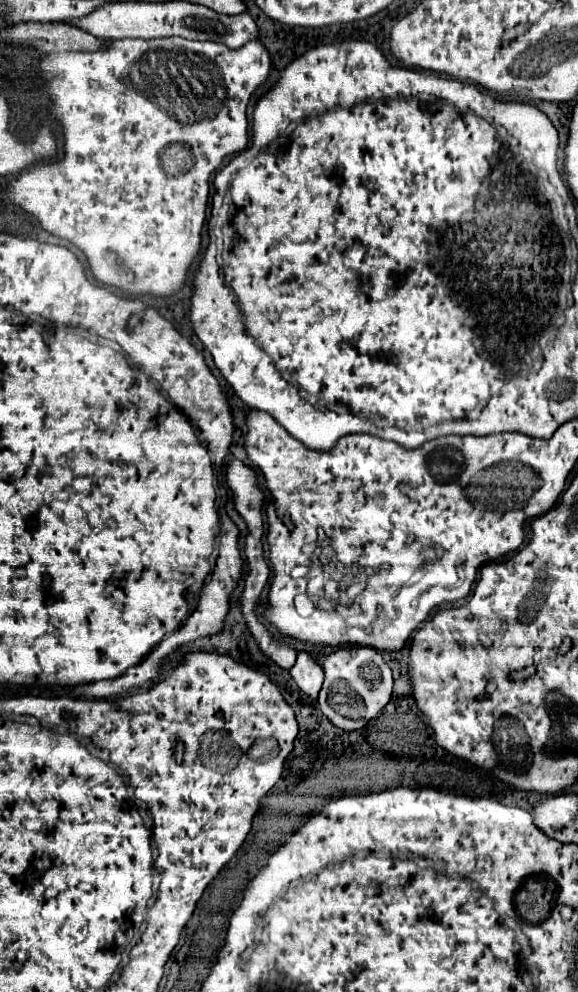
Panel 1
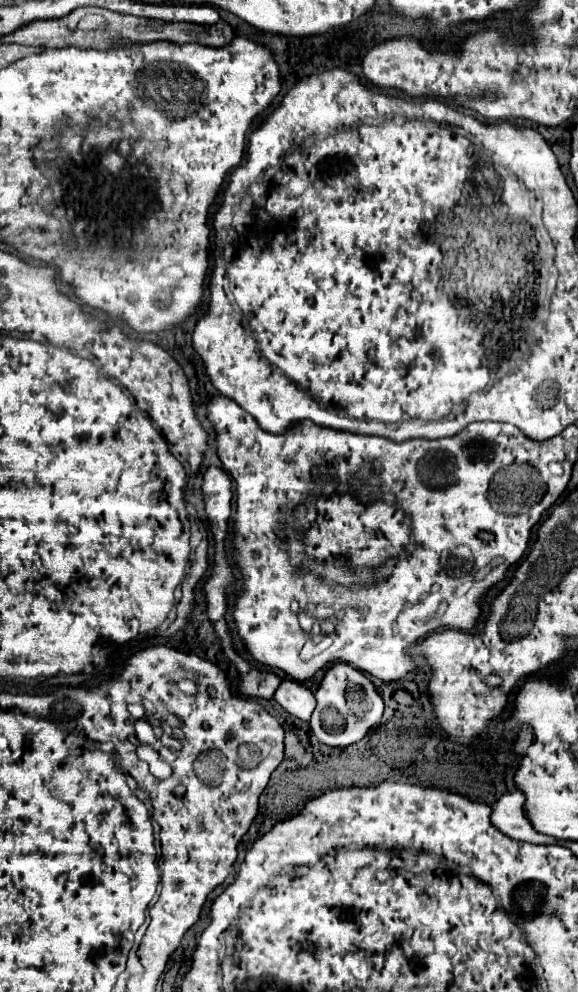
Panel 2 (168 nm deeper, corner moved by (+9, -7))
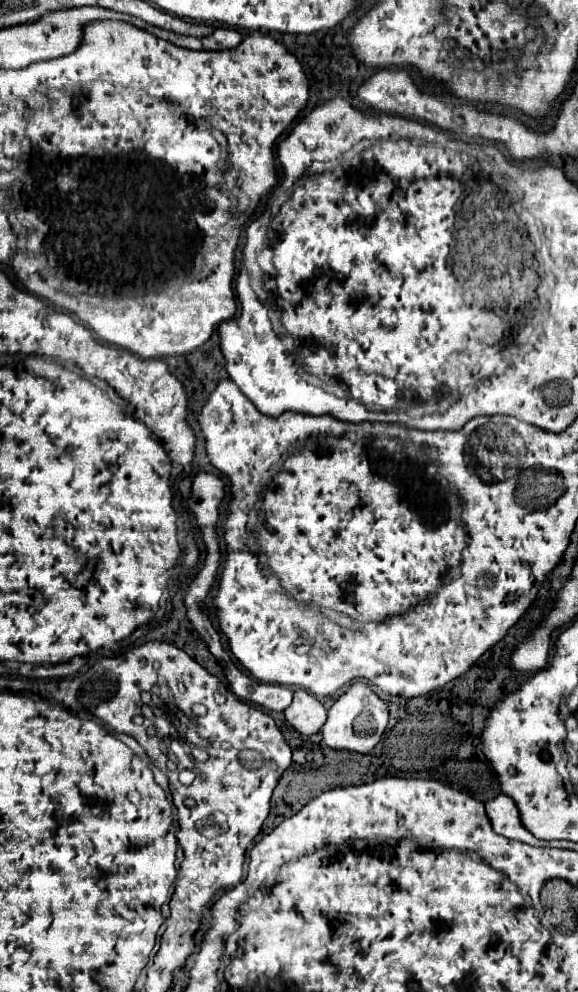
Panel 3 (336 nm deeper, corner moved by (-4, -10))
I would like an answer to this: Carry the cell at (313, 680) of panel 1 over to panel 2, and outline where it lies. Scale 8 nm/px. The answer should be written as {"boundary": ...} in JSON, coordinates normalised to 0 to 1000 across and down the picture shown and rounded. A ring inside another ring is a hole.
{"boundary":[[[502,683],[488,685],[488,690],[481,692],[481,696],[474,700],[474,706],[488,714],[495,714],[502,720],[509,720],[522,726],[536,726],[536,720],[547,712],[540,696],[512,685],[502,685]]]}

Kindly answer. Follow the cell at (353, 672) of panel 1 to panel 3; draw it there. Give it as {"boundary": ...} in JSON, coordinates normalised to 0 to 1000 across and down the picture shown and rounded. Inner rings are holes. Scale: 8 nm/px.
{"boundary":[[[614,689],[569,715],[566,729],[555,735],[559,747],[573,755],[638,759],[656,749],[656,745],[659,745],[659,741],[663,741],[663,737],[670,733],[670,725],[673,725],[670,711],[642,697],[642,693],[631,691],[631,689]]]}

